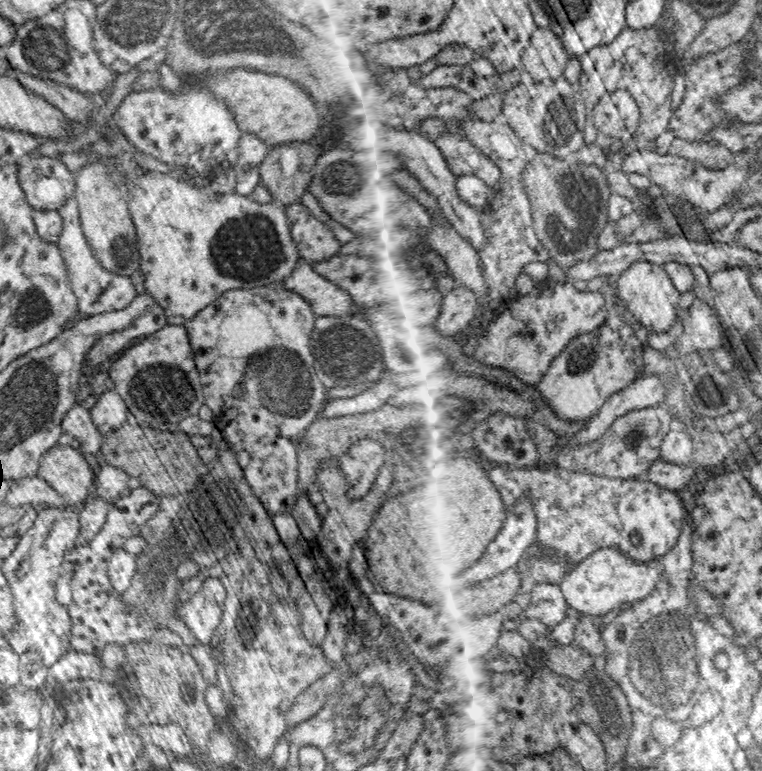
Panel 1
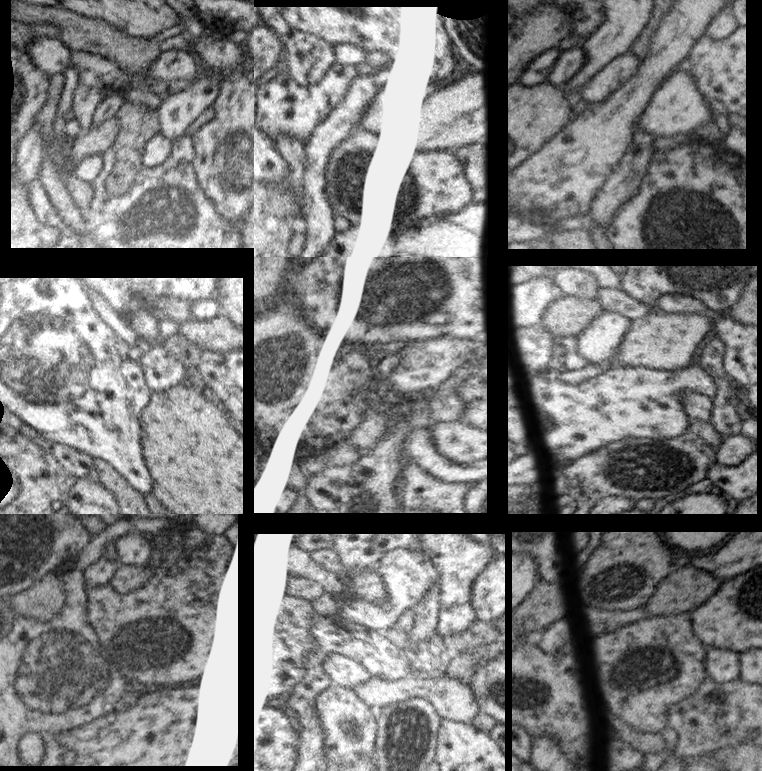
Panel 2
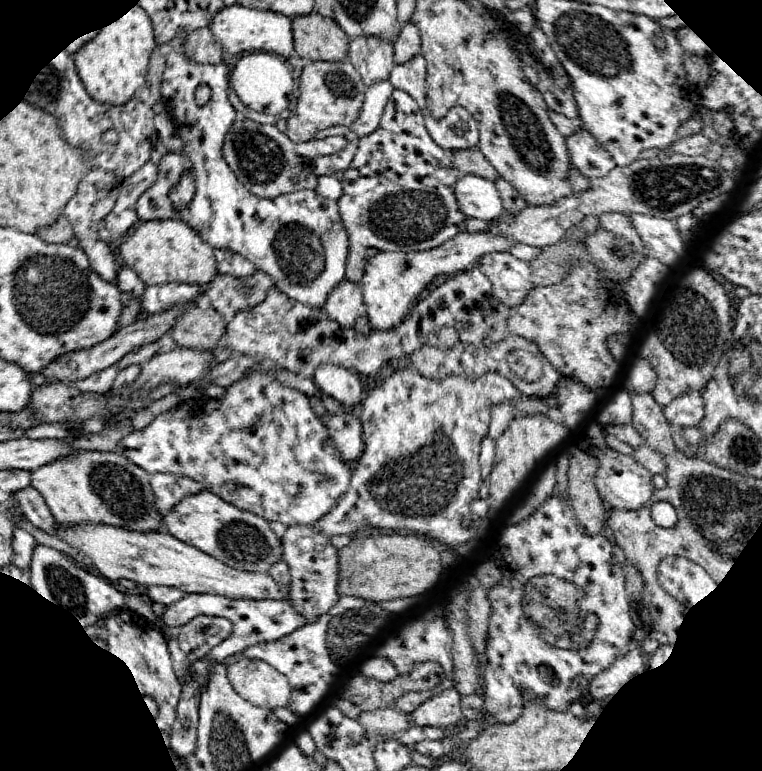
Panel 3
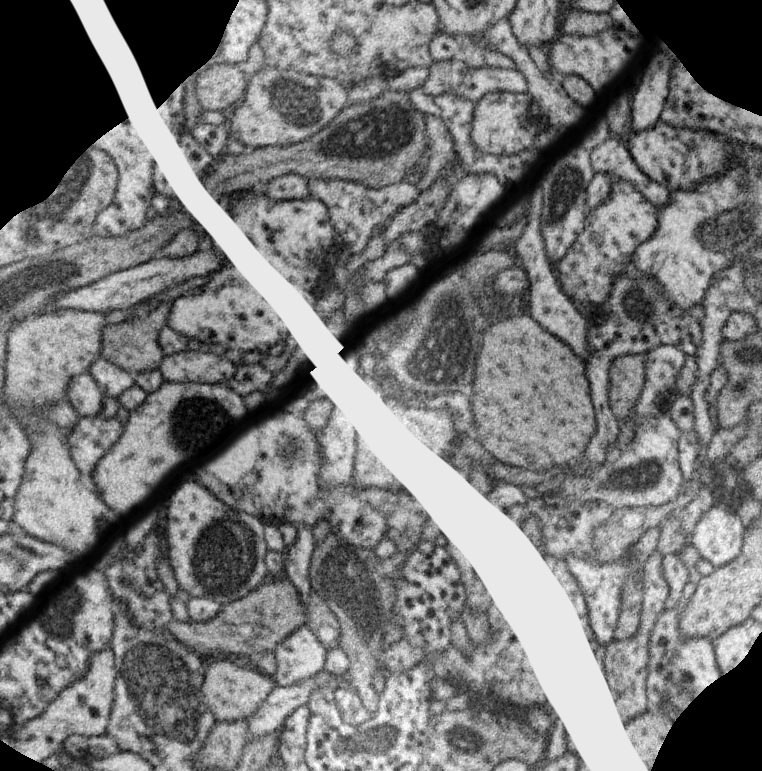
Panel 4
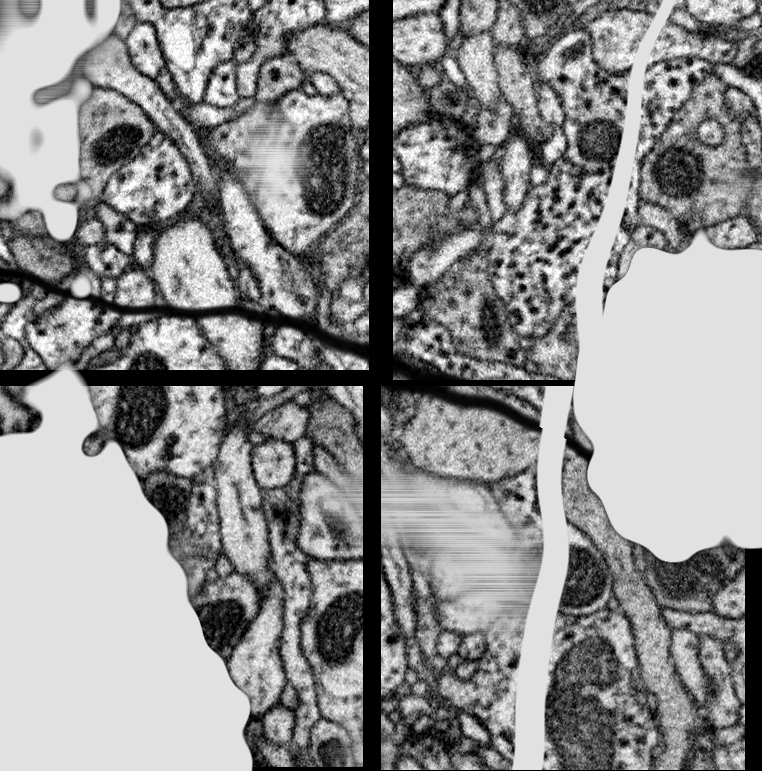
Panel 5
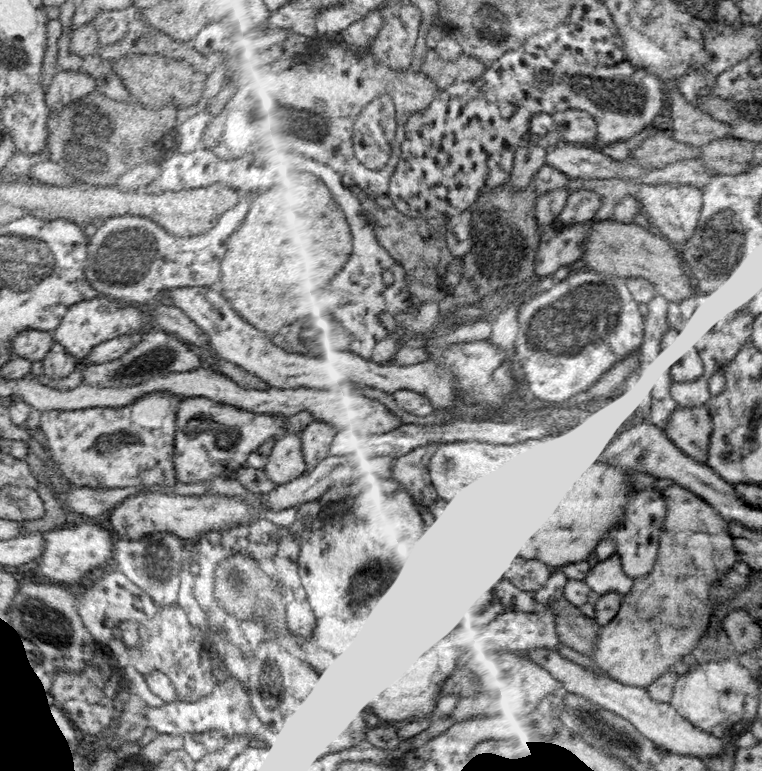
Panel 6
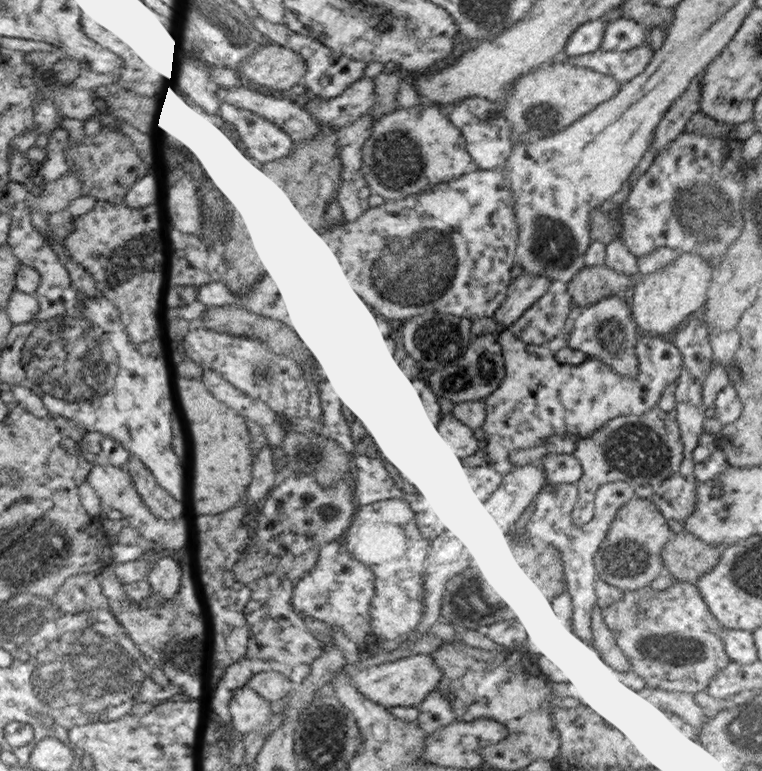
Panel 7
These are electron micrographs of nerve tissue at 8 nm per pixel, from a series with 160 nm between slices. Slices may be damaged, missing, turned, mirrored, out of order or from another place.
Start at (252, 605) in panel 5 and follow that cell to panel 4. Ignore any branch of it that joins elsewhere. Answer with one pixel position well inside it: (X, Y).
(453, 75)

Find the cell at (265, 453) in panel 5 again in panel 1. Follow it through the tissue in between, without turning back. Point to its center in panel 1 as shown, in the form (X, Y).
(459, 306)

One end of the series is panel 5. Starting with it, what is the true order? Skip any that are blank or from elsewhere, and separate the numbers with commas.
5, 6, 4, 1, 7, 2, 3

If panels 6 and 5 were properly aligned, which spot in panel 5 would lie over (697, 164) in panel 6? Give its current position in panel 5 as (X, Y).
(477, 17)

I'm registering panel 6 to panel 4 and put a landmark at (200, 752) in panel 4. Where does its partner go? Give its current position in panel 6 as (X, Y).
(731, 184)

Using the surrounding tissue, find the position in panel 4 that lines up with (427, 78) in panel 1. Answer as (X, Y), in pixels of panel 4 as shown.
(156, 203)

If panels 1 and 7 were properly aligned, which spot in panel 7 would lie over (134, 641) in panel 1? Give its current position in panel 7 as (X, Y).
(140, 132)

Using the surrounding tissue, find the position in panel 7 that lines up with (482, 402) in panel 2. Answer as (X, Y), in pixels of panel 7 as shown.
(470, 389)

